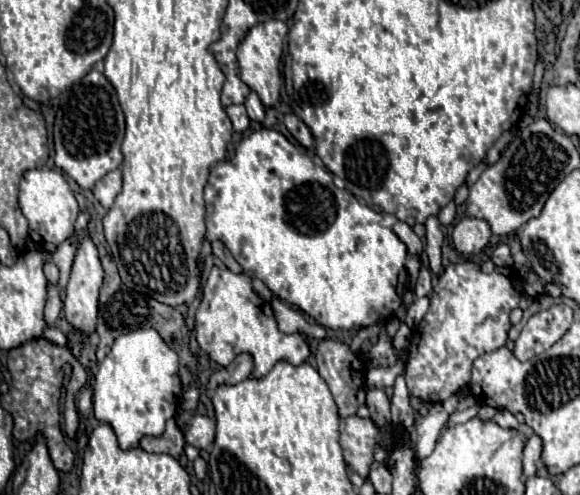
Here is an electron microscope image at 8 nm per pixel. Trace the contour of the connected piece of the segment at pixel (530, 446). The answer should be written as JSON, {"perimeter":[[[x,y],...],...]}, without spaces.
{"perimeter":[[[534,433],[523,450],[523,471],[525,477],[531,477],[537,474],[537,464],[540,461],[542,449],[542,439]]]}

